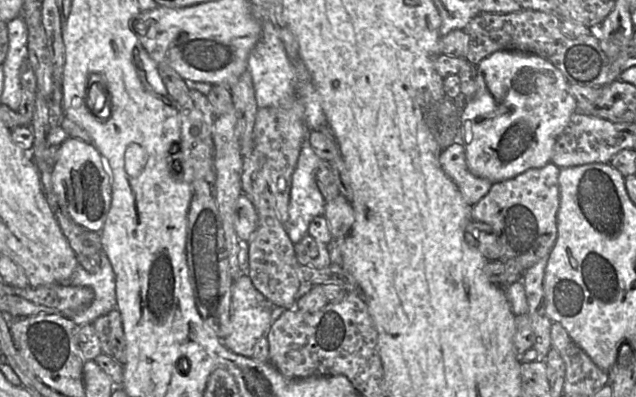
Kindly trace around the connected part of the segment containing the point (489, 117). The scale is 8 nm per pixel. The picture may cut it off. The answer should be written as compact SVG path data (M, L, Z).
M500 50L484 58L477 65L477 90L475 95L464 101L461 105L460 116L460 142L465 147L466 163L468 169L475 176L485 178L492 183L511 179L526 170L542 168L551 161L552 152L557 138L563 132L570 121L571 116L577 112L577 102L568 88L568 82L562 73L549 61L529 53L517 51Z

